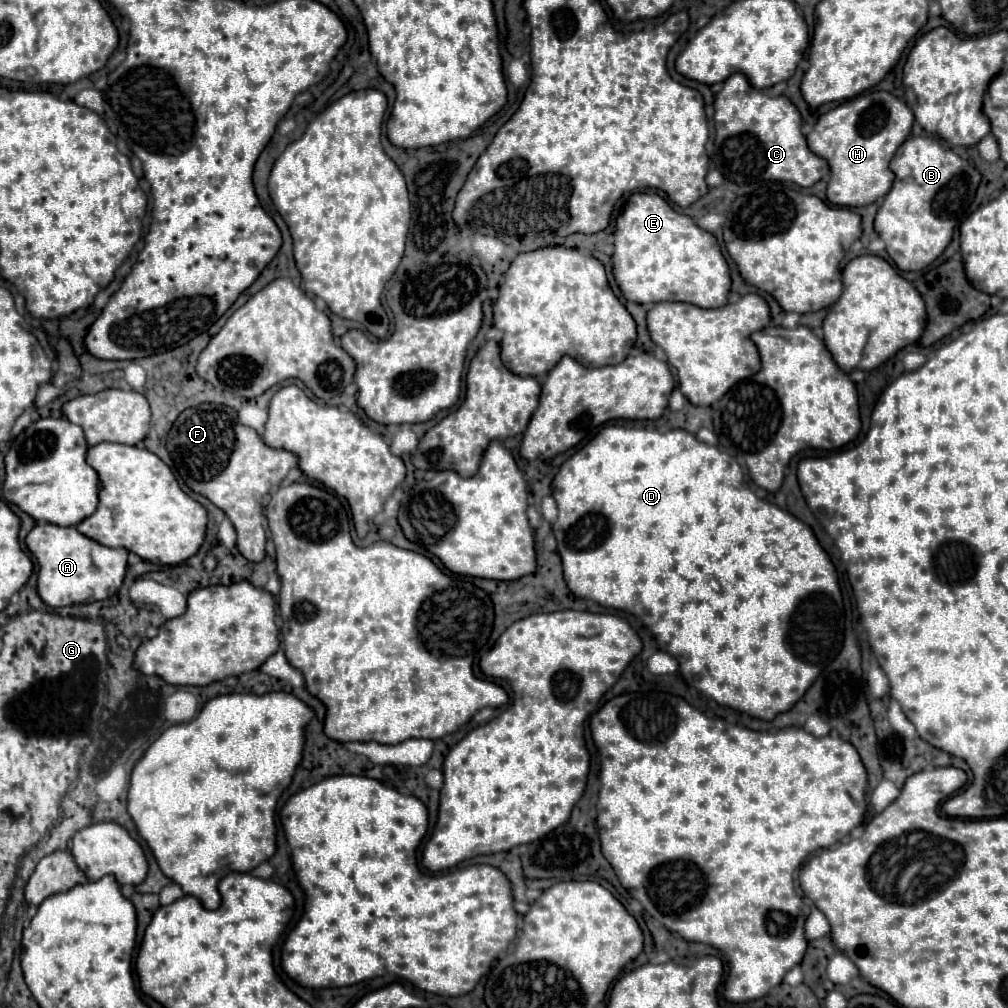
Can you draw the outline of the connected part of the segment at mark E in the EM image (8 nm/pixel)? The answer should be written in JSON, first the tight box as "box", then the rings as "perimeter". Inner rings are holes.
{"box":[612,192,732,308],"perimeter":[[[636,192],[626,200],[626,206],[616,220],[612,262],[614,262],[614,276],[620,284],[620,290],[632,302],[638,302],[638,304],[688,302],[700,308],[718,308],[728,302],[732,278],[730,278],[730,268],[726,258],[722,256],[718,240],[714,238],[714,234],[702,230],[690,216],[676,212],[658,194]]]}

